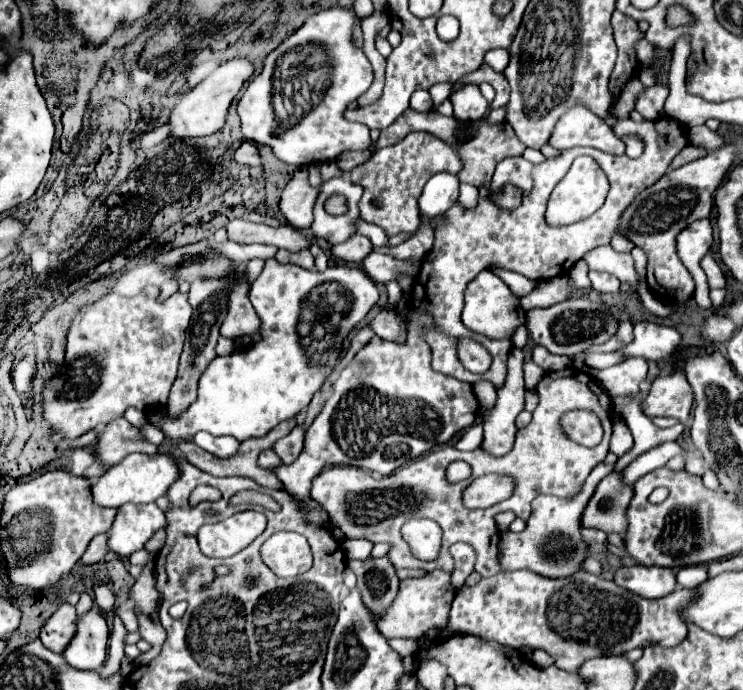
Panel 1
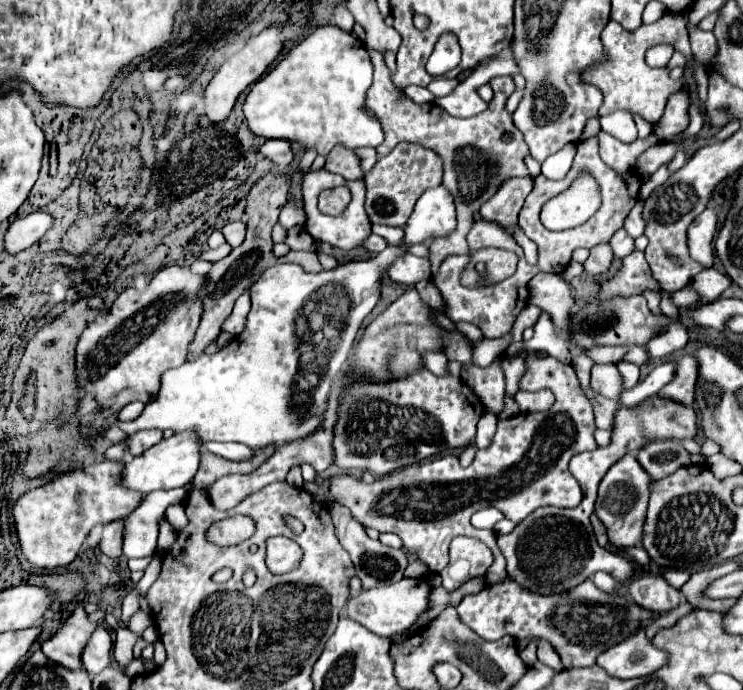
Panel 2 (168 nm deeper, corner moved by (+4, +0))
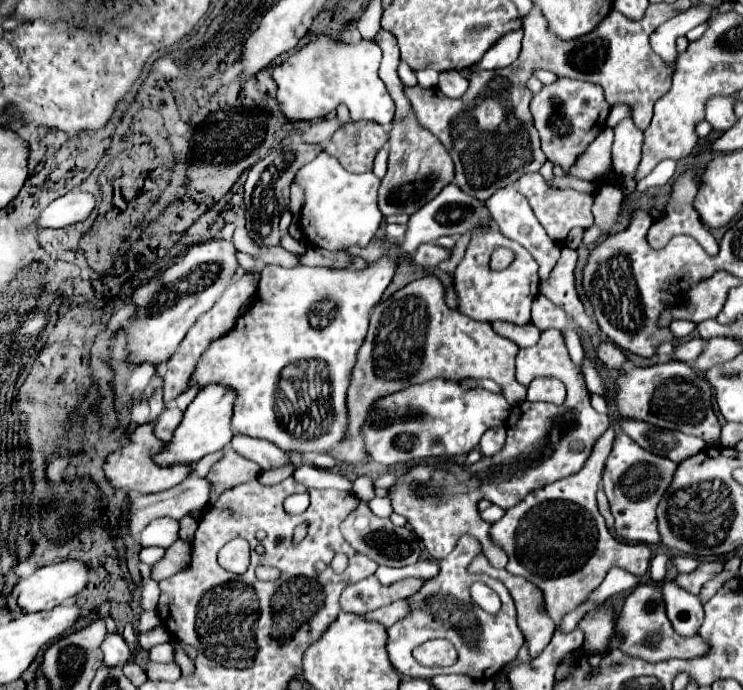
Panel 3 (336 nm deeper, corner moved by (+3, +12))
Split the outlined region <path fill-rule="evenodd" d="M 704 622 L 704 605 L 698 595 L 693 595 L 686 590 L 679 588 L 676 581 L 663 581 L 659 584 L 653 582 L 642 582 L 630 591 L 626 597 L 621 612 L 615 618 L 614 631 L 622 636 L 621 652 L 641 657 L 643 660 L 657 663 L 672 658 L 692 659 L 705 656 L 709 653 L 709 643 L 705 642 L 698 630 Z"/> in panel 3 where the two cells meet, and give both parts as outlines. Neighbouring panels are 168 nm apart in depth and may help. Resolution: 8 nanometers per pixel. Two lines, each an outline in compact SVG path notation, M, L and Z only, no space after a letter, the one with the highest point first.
M663 581L661 587L666 607L666 616L681 637L698 636L704 622L704 605L698 595L679 588L676 581Z
M642 582L630 591L626 597L621 612L615 618L614 631L622 636L621 652L641 657L643 660L657 663L672 658L692 659L709 653L709 643L701 635L695 637L681 637L675 632L671 621L666 616L666 607L661 587L653 582Z

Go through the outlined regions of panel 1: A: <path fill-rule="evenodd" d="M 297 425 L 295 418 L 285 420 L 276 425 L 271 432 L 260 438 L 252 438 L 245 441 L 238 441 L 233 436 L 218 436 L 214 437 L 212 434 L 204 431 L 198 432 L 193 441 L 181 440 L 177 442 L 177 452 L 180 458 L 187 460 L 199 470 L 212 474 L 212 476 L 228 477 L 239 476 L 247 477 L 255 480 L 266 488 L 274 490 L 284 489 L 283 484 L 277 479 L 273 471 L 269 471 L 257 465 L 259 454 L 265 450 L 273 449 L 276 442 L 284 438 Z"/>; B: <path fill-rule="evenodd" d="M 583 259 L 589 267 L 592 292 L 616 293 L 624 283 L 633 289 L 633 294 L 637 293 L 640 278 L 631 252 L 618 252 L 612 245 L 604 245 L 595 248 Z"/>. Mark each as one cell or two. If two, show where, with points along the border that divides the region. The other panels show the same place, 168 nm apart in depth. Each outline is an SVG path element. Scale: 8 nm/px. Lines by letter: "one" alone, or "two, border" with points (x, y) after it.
A: two, border (192, 441), (219, 457), (233, 455), (241, 441)
B: two, border (589, 270), (603, 270), (611, 273), (620, 283)

